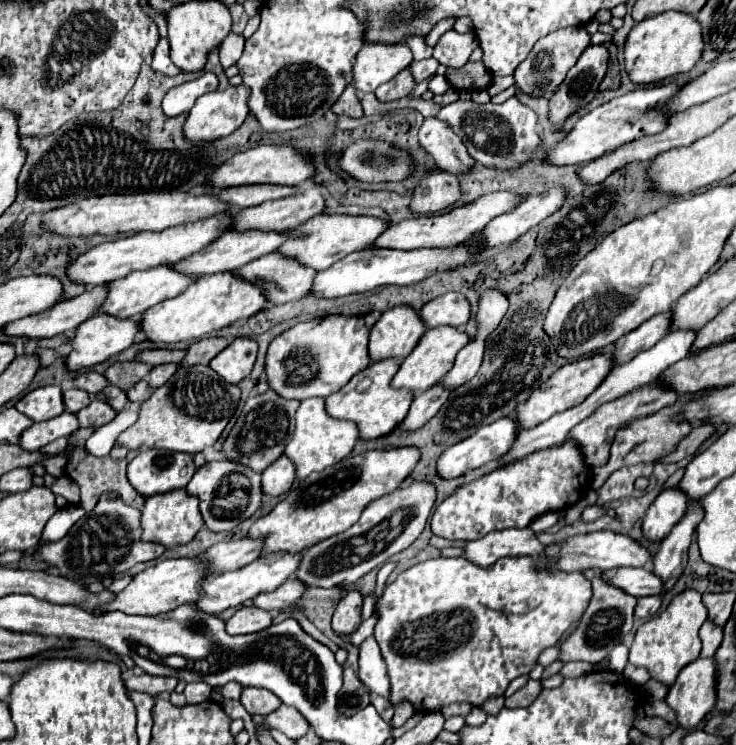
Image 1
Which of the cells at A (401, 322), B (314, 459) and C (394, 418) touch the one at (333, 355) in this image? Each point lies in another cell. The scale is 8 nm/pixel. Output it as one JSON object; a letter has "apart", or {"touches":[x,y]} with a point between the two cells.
{"A":{"touches":[367,346]},"B":{"touches":[312,397]},"C":{"touches":[348,381]}}

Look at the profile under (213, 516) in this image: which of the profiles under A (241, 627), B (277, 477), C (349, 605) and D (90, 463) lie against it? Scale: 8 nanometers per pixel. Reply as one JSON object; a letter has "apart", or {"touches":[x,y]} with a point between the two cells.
{"A":"apart","B":{"touches":[261,484]},"C":"apart","D":"apart"}

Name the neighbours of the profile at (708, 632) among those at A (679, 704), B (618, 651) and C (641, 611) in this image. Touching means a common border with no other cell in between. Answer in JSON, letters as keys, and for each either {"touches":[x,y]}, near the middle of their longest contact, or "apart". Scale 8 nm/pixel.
{"A":{"touches":[707,657]},"B":"apart","C":"apart"}

